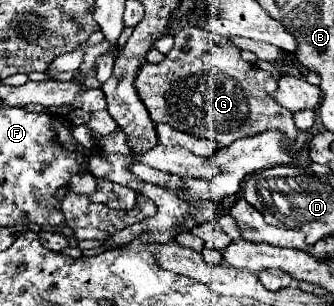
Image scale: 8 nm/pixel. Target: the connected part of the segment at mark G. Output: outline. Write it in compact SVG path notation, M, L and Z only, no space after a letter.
M185 26L175 36L175 44L161 64L143 62L135 88L153 122L209 138L219 146L229 146L239 138L255 136L267 128L279 128L287 136L295 136L297 132L293 114L271 100L271 92L277 88L273 72L245 62L235 44L205 28Z

